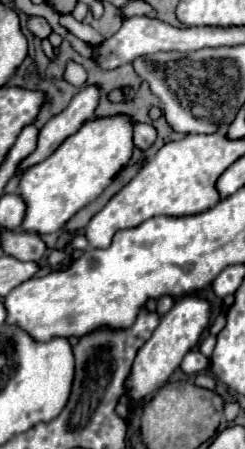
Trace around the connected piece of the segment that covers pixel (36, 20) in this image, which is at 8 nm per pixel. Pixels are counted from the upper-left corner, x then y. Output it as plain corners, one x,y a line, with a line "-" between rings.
31,16
31,18
29,18
29,30
31,30
35,36
39,36
41,40
49,38
49,34
53,32
51,26
49,26
49,22
47,22
45,18
39,18
39,16

